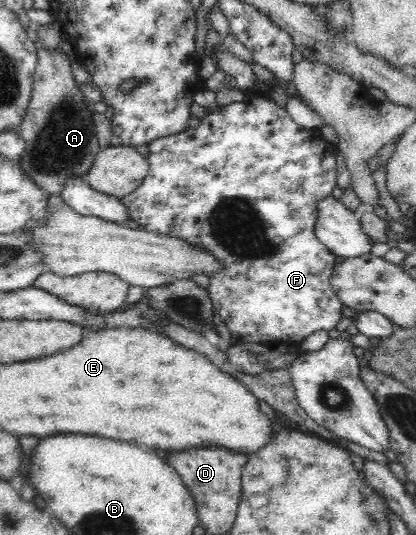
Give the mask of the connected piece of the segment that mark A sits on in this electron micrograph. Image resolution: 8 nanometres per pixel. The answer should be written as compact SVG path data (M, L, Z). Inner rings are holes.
M39 43L36 44L36 66L33 72L32 98L18 130L20 137L25 142L25 151L18 165L27 177L50 195L61 192L62 184L70 176L74 176L74 174L86 175L102 148L96 138L96 129L92 118L94 112L89 109L89 104L85 103L81 84L78 84L73 77L71 62L68 60L67 55L58 47L46 49Z

